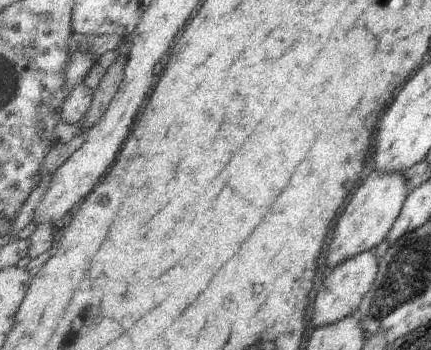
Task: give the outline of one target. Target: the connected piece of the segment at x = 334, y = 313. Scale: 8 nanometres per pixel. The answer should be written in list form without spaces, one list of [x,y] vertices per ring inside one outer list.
[[[374,251],[364,252],[345,263],[331,269],[331,273],[322,280],[315,294],[312,308],[311,330],[315,327],[338,324],[349,316],[355,316],[366,295],[374,288],[379,270],[380,259]]]

